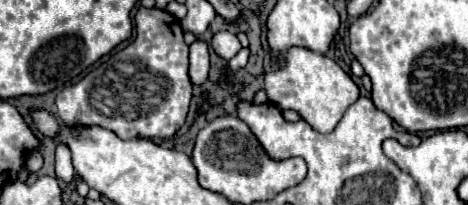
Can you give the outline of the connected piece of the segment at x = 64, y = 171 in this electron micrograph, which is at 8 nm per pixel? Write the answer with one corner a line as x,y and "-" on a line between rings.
60,142
56,146
56,176
62,178
64,182
72,182
72,176
74,176
74,168
72,168
72,154
70,154
70,148

